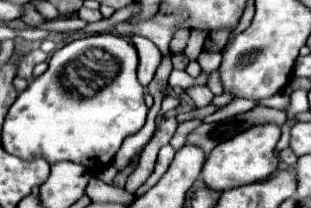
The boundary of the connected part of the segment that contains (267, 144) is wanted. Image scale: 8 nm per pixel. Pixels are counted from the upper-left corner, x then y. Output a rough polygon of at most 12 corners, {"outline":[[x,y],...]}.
{"outline":[[251,126],[213,148],[201,180],[213,190],[267,180],[281,126]]}

